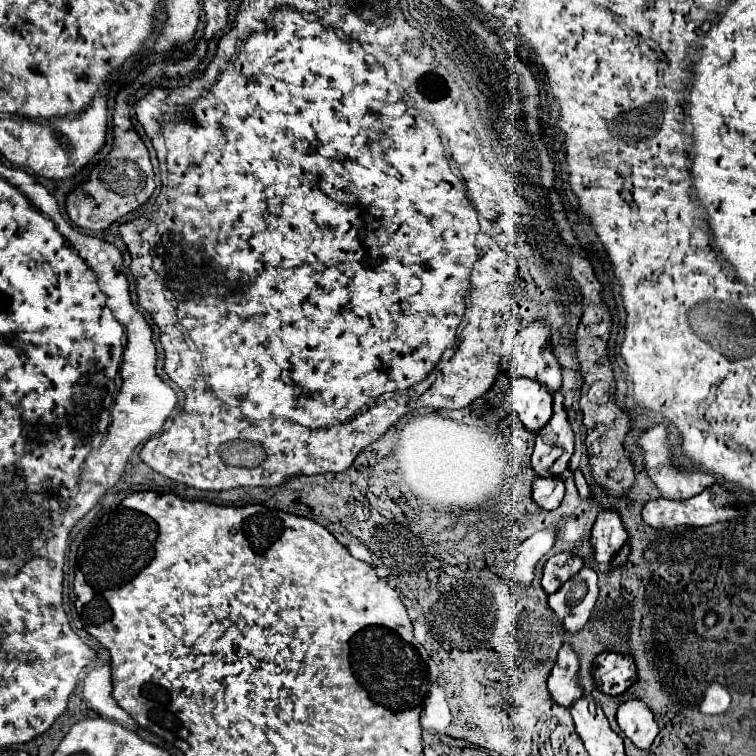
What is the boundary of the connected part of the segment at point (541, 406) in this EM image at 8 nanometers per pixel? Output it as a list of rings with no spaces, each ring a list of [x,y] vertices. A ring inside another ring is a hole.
[[[520,377],[511,379],[508,404],[520,415],[524,427],[534,433],[538,433],[552,417],[552,393],[538,381]]]

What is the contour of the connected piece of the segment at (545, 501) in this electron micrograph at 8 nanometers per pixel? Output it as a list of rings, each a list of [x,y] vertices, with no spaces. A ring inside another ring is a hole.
[[[536,477],[532,483],[532,499],[538,503],[538,507],[554,511],[560,507],[560,499],[564,497],[564,483],[560,477]]]

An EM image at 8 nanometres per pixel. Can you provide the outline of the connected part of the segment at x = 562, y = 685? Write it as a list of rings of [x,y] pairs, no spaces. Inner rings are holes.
[[[568,645],[560,649],[558,661],[548,675],[546,687],[550,699],[566,709],[570,709],[572,701],[582,697],[582,689],[578,687],[578,655]]]

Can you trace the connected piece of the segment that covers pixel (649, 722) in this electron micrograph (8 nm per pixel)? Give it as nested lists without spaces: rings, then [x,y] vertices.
[[[638,699],[624,701],[618,707],[616,721],[618,721],[618,727],[622,729],[622,733],[638,749],[648,749],[658,735],[658,725],[654,721],[650,707],[644,705],[642,701],[638,701]]]

